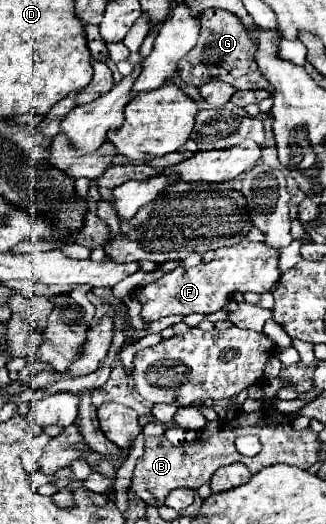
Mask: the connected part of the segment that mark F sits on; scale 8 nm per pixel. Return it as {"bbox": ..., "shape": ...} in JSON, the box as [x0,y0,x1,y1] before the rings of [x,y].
{"bbox":[139,241,279,323],"shape":[[[241,241],[235,247],[223,247],[217,249],[217,253],[225,253],[223,259],[213,259],[211,263],[201,263],[193,269],[183,269],[177,267],[157,279],[151,285],[141,287],[139,299],[141,299],[141,317],[151,323],[167,315],[191,315],[191,313],[215,313],[219,311],[231,297],[233,293],[241,291],[253,291],[253,293],[265,293],[271,289],[279,277],[279,251],[265,245],[265,243],[251,243],[251,241]]]}

